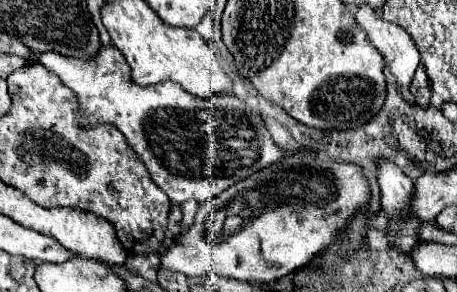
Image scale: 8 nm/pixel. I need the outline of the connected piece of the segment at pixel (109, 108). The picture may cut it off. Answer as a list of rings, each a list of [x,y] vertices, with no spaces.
[[[101,45],[95,57],[85,59],[45,51],[39,55],[39,61],[45,67],[49,67],[63,81],[63,85],[67,85],[75,93],[79,105],[77,125],[81,129],[91,129],[99,123],[109,123],[117,127],[123,133],[127,145],[147,167],[151,181],[165,191],[165,195],[171,201],[171,207],[189,199],[197,199],[199,203],[211,201],[237,181],[247,179],[259,169],[265,169],[285,157],[285,151],[277,147],[271,139],[265,119],[259,113],[247,109],[247,105],[235,93],[215,93],[213,97],[201,99],[183,91],[183,87],[173,81],[163,81],[151,87],[139,87],[131,79],[131,69],[127,61],[113,45]]]

